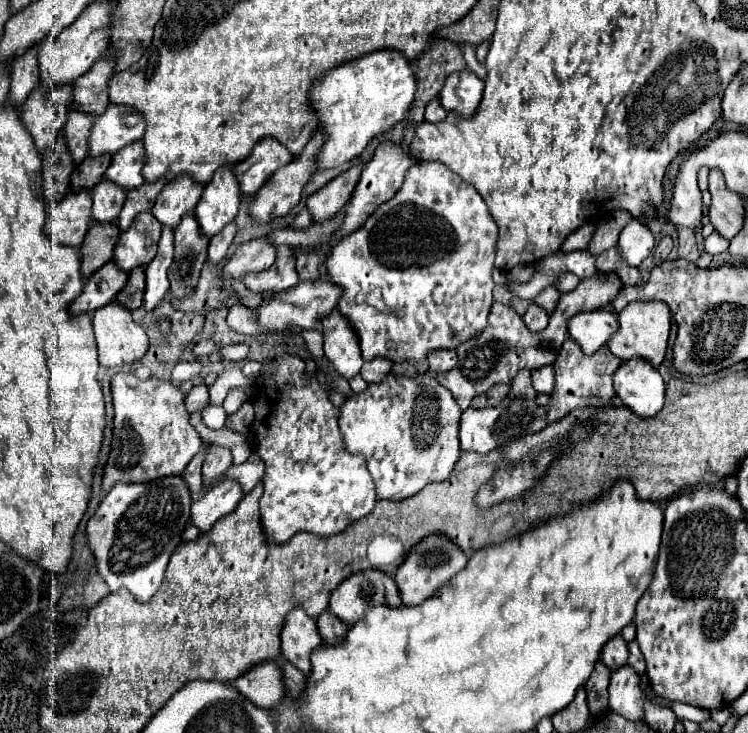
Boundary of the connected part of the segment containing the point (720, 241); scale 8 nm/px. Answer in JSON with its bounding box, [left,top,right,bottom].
[704,232,728,256]

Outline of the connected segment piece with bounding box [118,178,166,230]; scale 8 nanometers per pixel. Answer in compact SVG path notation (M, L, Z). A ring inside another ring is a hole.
M160 178L156 182L144 182L136 190L130 190L126 196L126 204L118 216L120 230L128 230L128 226L132 224L136 214L140 214L144 210L152 210L156 196L162 192L164 186L166 186L166 182L164 182L164 178Z

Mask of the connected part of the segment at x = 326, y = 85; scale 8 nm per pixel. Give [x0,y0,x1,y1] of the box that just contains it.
[310,50,418,168]

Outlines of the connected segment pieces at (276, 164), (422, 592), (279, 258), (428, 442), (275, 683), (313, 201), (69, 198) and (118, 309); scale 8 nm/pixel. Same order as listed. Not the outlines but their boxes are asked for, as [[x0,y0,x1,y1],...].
[[234,138,292,194],[394,536,468,606],[246,246,298,292],[340,372,460,500],[232,660,286,710],[306,166,362,222],[44,190,92,246],[92,302,148,368]]

